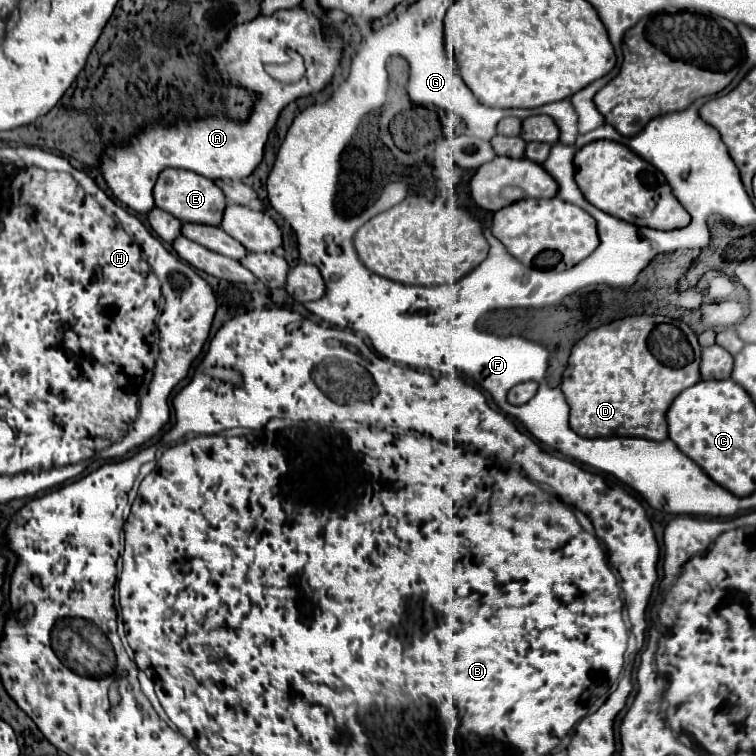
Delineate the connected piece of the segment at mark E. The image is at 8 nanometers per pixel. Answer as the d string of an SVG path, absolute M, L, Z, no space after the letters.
M166 169L160 173L156 185L154 185L154 203L172 213L182 223L204 223L204 225L220 225L220 217L224 213L224 193L220 187L214 185L214 181L208 181L206 177L200 177L198 173L192 173L188 169Z

